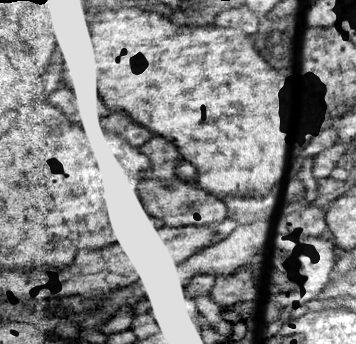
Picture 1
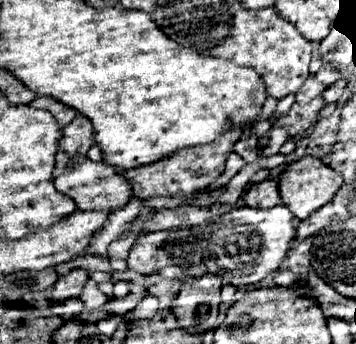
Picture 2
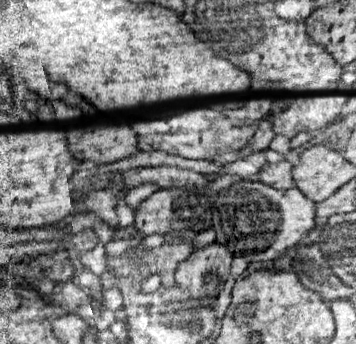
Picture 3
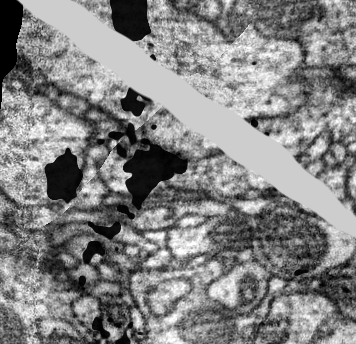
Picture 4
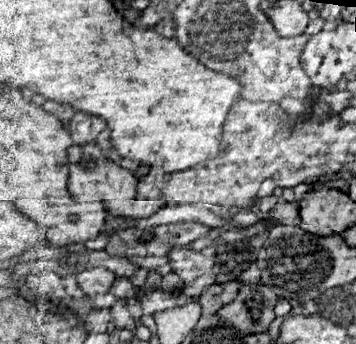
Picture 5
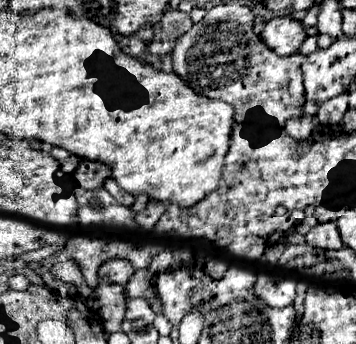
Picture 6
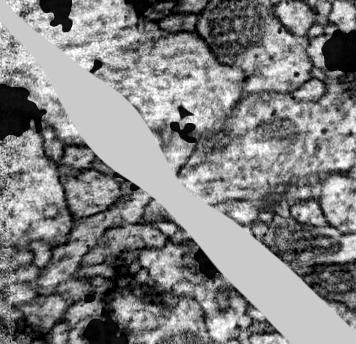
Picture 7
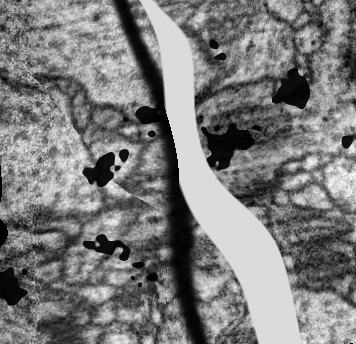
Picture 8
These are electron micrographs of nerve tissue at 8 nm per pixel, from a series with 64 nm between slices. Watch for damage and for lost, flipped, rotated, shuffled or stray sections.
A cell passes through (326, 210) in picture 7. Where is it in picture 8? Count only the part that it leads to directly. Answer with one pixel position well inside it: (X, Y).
(354, 189)

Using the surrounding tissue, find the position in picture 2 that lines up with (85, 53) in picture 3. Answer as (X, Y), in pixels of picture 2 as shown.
(53, 63)

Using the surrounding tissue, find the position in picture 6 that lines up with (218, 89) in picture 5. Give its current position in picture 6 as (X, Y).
(223, 112)

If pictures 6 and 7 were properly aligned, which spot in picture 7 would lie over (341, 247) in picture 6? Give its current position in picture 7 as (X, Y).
(322, 222)

